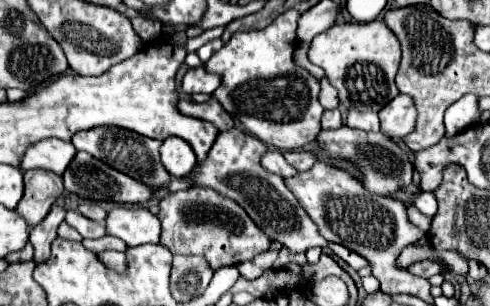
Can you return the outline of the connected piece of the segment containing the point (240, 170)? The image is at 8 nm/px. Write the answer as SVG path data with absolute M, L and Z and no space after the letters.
M233 127L229 131L221 131L211 151L207 153L207 159L201 165L195 165L195 169L185 179L191 185L211 187L213 191L239 203L273 241L279 241L291 253L305 253L311 247L329 247L329 243L319 235L317 225L305 213L305 209L301 209L293 193L285 187L283 177L261 167L261 157L267 151L269 147L261 139L241 129Z

